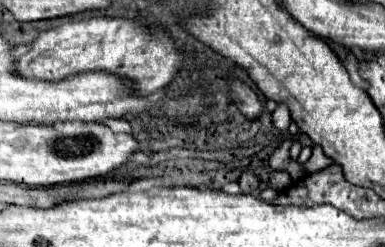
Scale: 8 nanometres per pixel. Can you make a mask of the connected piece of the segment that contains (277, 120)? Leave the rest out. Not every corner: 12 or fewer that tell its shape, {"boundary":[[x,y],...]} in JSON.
{"boundary":[[278,104],[272,112],[272,122],[278,130],[290,124],[290,110]]}

